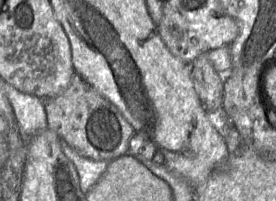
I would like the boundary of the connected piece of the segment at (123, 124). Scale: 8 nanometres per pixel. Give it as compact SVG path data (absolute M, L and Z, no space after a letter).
M79 74L73 75L69 86L60 95L43 100L48 128L80 155L92 160L112 161L128 154L135 129L113 103Z

